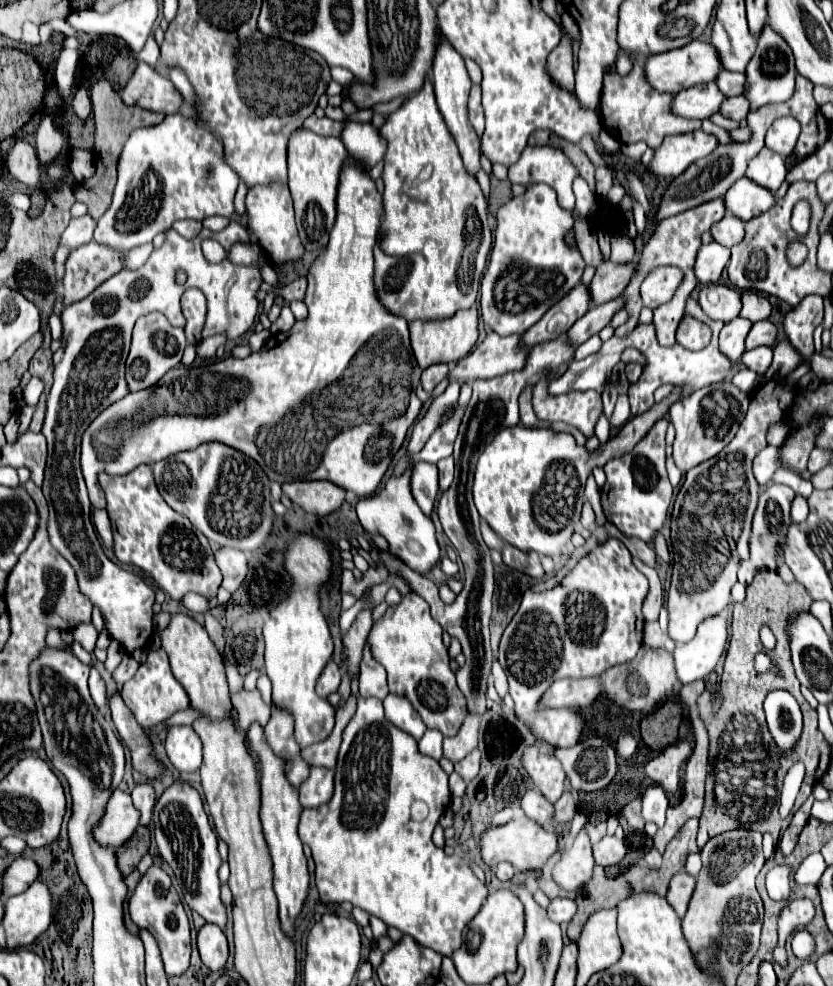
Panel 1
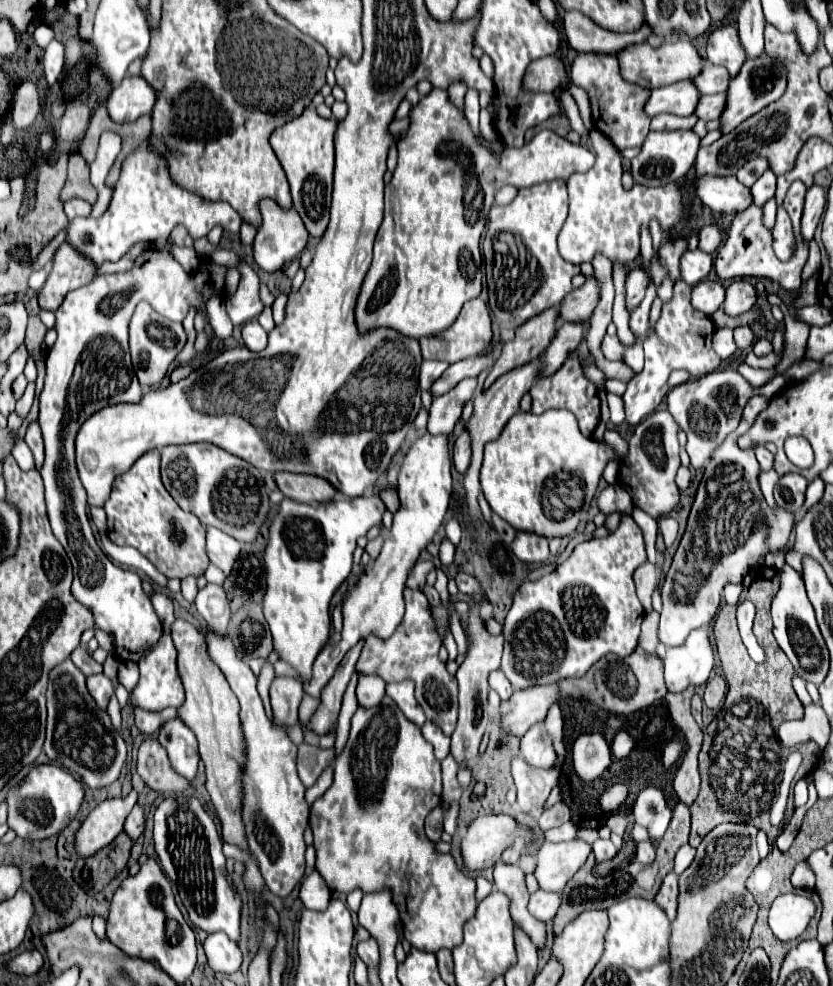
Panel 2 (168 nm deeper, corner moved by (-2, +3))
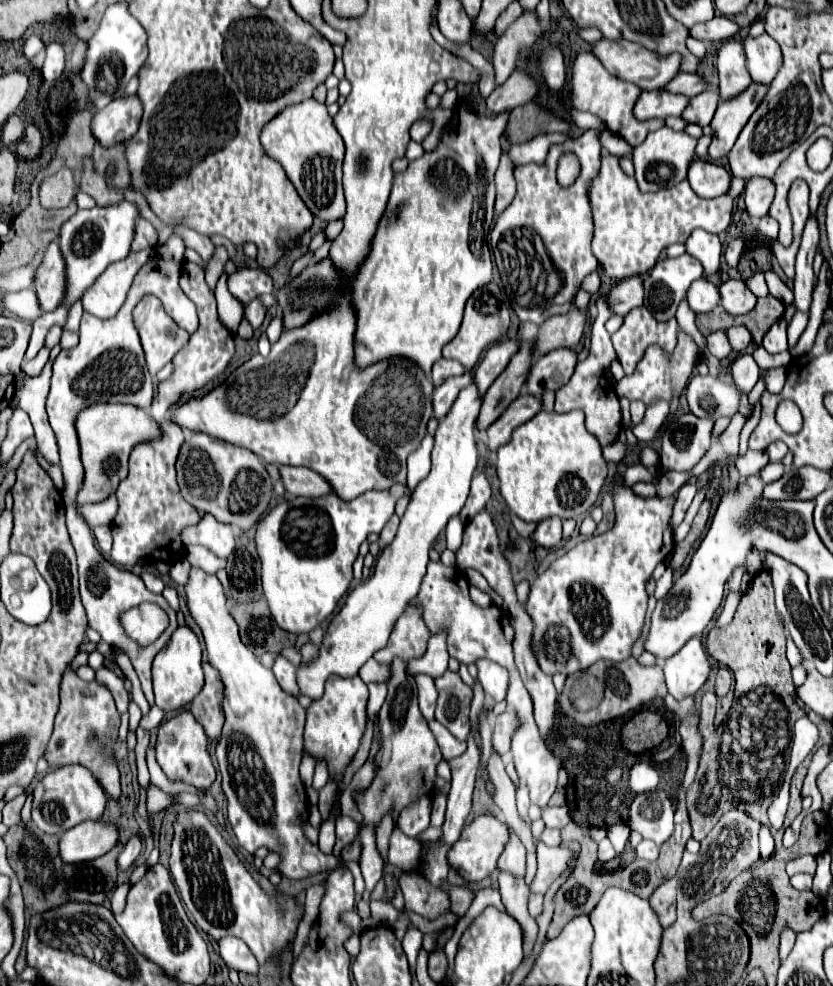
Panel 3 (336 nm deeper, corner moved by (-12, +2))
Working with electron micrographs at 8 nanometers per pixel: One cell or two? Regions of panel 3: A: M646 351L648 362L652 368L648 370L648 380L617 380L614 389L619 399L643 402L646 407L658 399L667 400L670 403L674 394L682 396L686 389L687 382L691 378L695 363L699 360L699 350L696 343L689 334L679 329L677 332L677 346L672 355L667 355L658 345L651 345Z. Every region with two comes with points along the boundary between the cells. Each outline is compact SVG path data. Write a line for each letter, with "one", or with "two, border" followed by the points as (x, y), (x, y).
A: one

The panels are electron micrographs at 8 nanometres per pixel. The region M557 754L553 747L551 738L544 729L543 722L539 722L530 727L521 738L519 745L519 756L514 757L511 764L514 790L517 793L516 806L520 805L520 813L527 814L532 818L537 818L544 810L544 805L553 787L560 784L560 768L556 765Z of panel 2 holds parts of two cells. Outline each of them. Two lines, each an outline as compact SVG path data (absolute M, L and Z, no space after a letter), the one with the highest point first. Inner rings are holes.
M543 722L534 724L521 738L519 756L522 756L524 762L531 767L542 770L554 768L557 754L551 738L544 729Z
M516 756L511 764L511 770L515 784L514 790L517 793L517 802L515 805L520 805L520 809L518 811L520 811L520 813L527 814L527 816L532 818L537 818L544 810L544 805L546 805L548 796L551 793L550 791L553 790L554 786L560 784L560 768L549 770L538 769L525 763L522 756Z

